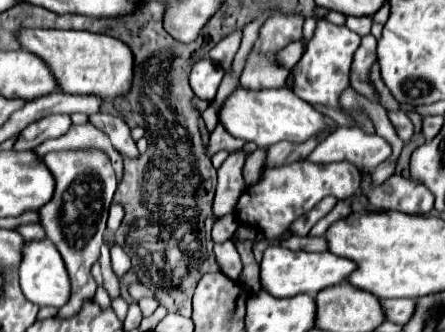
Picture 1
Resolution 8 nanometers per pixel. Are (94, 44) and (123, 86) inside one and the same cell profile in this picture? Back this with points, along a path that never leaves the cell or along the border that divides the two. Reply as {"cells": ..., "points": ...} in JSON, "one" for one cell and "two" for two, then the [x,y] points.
{"cells":"one","points":[[115,88]]}

